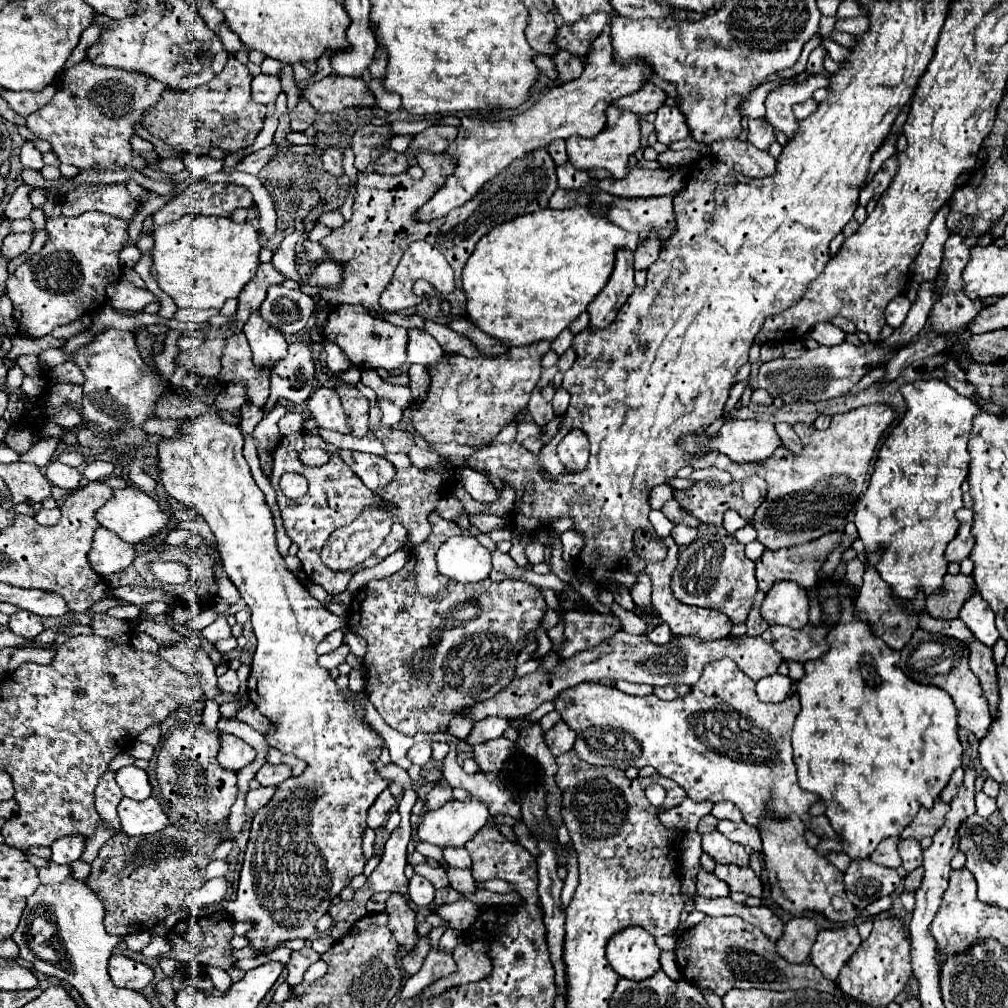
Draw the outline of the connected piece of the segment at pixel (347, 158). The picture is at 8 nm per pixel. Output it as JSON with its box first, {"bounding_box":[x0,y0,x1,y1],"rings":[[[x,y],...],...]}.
{"bounding_box":[342,149,357,188],"rings":[[[346,149],[343,152],[343,159],[342,159],[342,165],[345,174],[350,178],[351,180],[351,187],[355,188],[356,182],[357,182],[357,170],[354,166],[354,153],[351,149]]]}

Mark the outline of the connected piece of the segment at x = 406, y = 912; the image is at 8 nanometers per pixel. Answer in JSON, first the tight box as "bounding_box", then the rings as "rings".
{"bounding_box":[386,892,418,950],"rings":[[[392,892],[386,902],[386,912],[390,916],[388,926],[398,944],[404,946],[406,950],[412,950],[414,944],[418,942],[418,934],[416,934],[416,912],[412,910],[410,900],[400,892]]]}

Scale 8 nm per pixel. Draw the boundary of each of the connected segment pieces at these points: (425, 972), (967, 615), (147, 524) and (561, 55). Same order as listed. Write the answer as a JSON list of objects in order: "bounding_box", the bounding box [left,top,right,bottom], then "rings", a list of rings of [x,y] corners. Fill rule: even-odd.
[{"bounding_box":[400,921,454,1002],"rings":[[[447,921],[443,922],[444,926],[433,928],[429,934],[428,939],[431,944],[432,952],[426,956],[422,968],[410,976],[406,982],[404,982],[404,988],[400,992],[400,1000],[406,1002],[410,1000],[412,996],[418,996],[430,982],[454,972],[454,962],[452,962],[452,956],[450,954],[442,954],[439,950],[439,940],[446,929],[450,927]]]},{"bounding_box":[960,590,1000,646],"rings":[[[974,590],[972,596],[964,602],[964,606],[960,610],[960,620],[986,646],[994,646],[994,642],[1000,636],[996,626],[994,626],[994,612],[992,612],[992,608],[988,606],[988,602],[982,598],[982,594],[978,590]]]},{"bounding_box":[96,486,168,544],"rings":[[[126,486],[122,490],[116,488],[114,494],[112,494],[112,498],[102,508],[96,510],[96,520],[104,528],[116,532],[124,542],[136,544],[136,542],[142,542],[144,538],[152,536],[154,532],[162,530],[168,524],[168,514],[164,514],[160,510],[158,502],[154,498],[150,498],[148,494],[144,494],[142,490],[138,490],[134,486]]]},{"bounding_box":[550,50,582,82],"rings":[[[556,50],[550,58],[556,64],[556,72],[558,72],[560,82],[574,80],[576,76],[580,76],[580,60],[582,58],[576,58],[576,56],[572,56],[570,52],[564,52],[564,50]]]}]

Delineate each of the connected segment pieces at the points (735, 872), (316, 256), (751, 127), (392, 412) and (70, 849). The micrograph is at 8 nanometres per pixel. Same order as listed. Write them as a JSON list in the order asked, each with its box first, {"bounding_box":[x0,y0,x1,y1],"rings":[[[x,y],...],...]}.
[{"bounding_box":[714,864,762,896],"rings":[[[716,864],[714,874],[724,880],[732,892],[744,892],[750,896],[762,896],[762,880],[752,868],[740,868],[734,864]]]},{"bounding_box":[304,242,326,262],"rings":[[[304,242],[304,248],[306,248],[306,258],[310,262],[316,262],[316,260],[324,260],[326,254],[324,254],[324,248],[320,248],[318,242]]]},{"bounding_box":[748,118,776,150],"rings":[[[766,118],[750,120],[748,124],[748,142],[760,150],[768,150],[770,144],[774,144],[776,132],[774,126]]]},{"bounding_box":[378,398,402,424],"rings":[[[378,398],[378,406],[382,408],[382,414],[384,414],[384,422],[386,424],[396,424],[400,420],[402,410],[398,406],[394,406],[392,402],[388,402],[384,398]]]},{"bounding_box":[52,836,84,864],"rings":[[[62,836],[52,844],[52,860],[56,864],[72,864],[84,852],[84,836]]]}]

